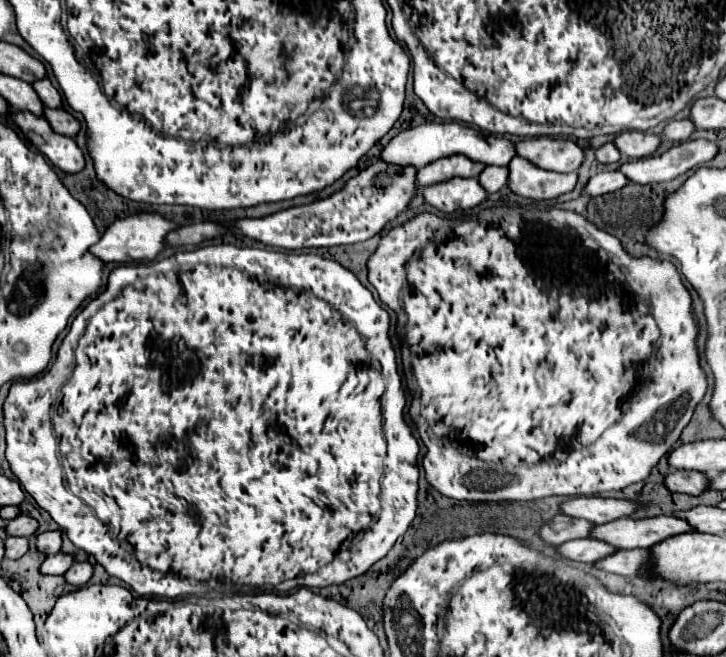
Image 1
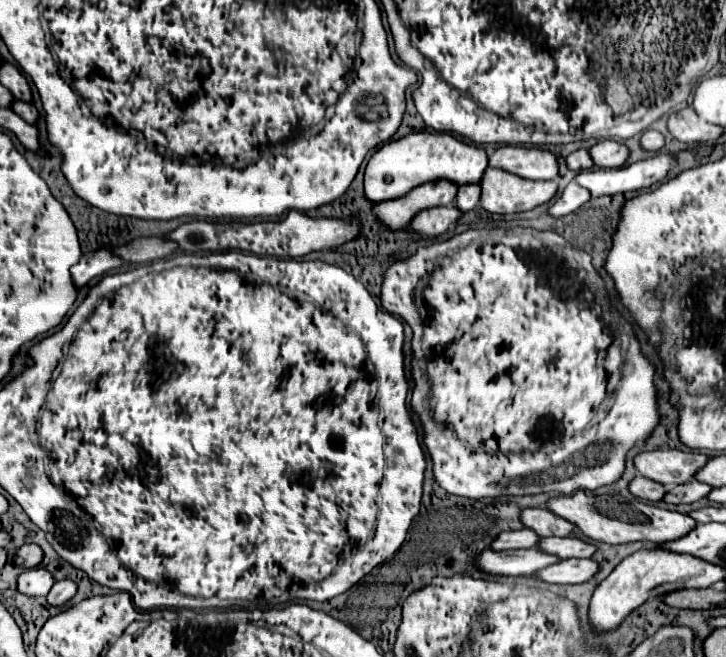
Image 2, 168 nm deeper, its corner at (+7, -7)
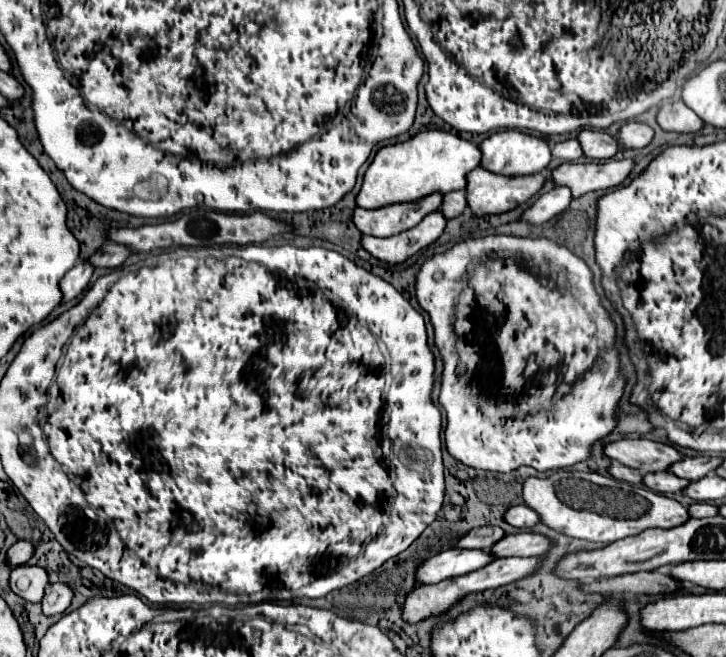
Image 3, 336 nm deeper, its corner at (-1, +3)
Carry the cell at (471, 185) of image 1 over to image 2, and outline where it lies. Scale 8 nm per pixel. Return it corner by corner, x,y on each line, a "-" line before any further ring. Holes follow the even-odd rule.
433,207
415,215
409,229
425,237
437,237
443,235
449,229
449,225
459,219
459,215
461,213
455,211
455,207

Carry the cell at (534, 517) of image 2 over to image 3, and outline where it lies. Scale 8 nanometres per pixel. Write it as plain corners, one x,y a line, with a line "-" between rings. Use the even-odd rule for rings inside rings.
515,505
505,513
505,521
511,523
513,527
529,529
539,523
539,515
535,513
535,509
529,509
527,505

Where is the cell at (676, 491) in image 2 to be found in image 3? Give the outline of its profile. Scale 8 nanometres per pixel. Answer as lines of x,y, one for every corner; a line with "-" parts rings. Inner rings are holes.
669,471
645,473
643,483
657,493
681,493
685,485
689,485
689,481
683,481
681,477
675,477
675,473
669,473

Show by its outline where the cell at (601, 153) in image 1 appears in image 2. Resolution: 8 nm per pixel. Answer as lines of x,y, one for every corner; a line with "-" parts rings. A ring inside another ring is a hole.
579,149
579,151
569,153
567,159
565,159
565,163
567,163
567,167
573,169
573,171
585,171
585,169
591,169
591,167
593,167
591,157
587,155
585,149

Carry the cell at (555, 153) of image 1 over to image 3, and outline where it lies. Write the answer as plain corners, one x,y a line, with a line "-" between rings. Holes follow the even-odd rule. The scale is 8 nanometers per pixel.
519,131
493,133
479,147
483,151
481,167
499,175
539,173
553,159
545,139

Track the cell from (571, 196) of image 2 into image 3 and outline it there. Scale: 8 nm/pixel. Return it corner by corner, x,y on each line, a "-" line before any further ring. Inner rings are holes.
555,187
549,193
543,193
525,213
521,219
531,221
533,225
545,223
551,217
563,213
563,209
567,209
567,205
573,201
571,191
567,187

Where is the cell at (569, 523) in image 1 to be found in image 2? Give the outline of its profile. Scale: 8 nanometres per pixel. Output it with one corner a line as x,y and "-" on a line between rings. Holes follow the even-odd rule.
519,529
519,531
505,531
499,533
489,549
493,551
505,551
505,549
531,549
535,543
539,541
539,535
535,535
533,531
527,529

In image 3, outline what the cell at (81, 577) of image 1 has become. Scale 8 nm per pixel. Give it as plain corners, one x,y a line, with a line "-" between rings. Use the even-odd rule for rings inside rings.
51,583
45,589
45,597
41,601
45,615
63,613
73,599
73,589
67,583

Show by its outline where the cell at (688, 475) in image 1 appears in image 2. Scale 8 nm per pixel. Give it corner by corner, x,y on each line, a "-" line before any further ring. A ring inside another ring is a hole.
635,475
631,481
629,481
629,491
639,497
639,499
645,499
645,501
661,501
663,495
665,495
665,487
659,485
659,483
651,483
649,479
643,479
641,475

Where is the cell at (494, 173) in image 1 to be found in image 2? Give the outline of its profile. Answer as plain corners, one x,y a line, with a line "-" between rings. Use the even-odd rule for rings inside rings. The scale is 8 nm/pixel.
467,185
467,187
459,187
457,197
453,201
453,205
461,211
467,213
471,211
475,205
479,203
479,185

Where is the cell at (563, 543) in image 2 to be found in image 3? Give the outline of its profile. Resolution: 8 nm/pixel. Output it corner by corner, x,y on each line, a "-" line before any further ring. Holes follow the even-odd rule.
527,531
527,533
515,533
515,535
505,535
499,543
493,545
493,553
497,557
531,557
531,555
545,555
551,547
555,547
555,541

